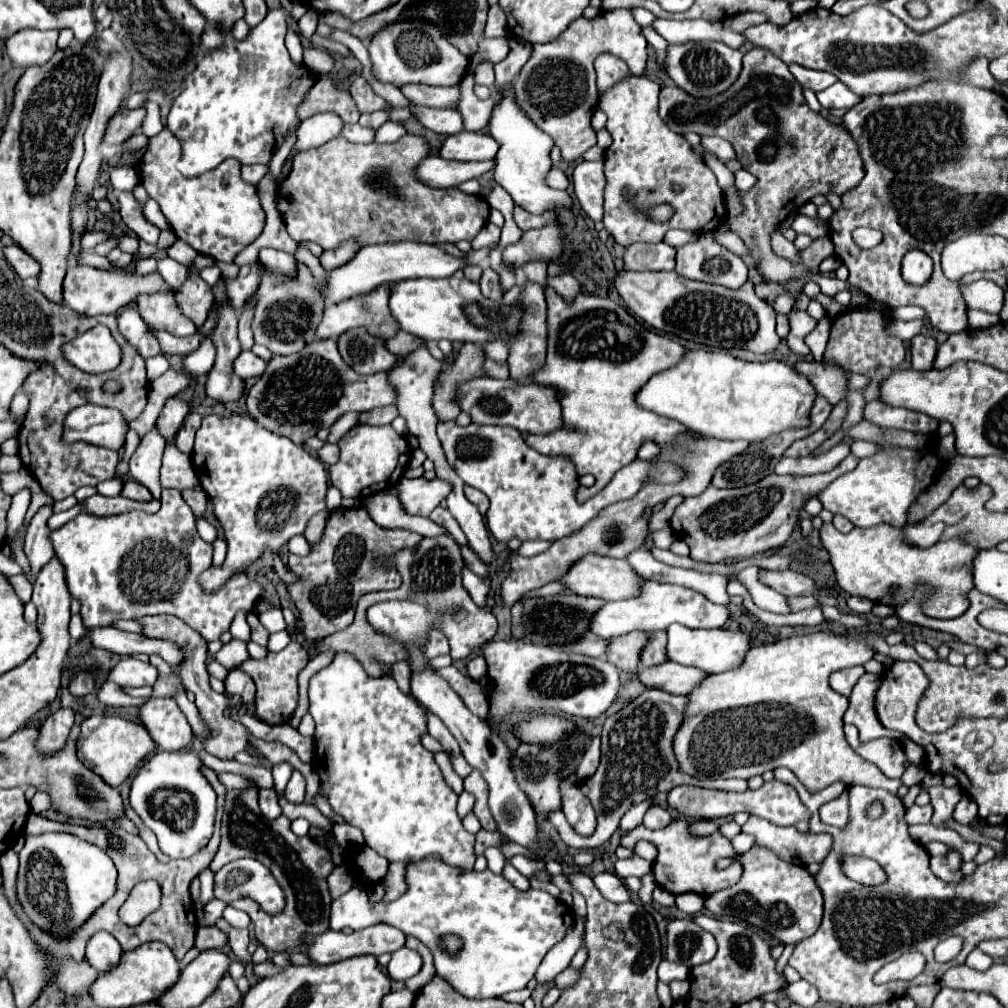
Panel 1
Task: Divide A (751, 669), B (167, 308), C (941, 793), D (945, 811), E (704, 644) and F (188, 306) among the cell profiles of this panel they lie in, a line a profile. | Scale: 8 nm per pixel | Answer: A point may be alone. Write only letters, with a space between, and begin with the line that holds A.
A
B
C D
E
F

